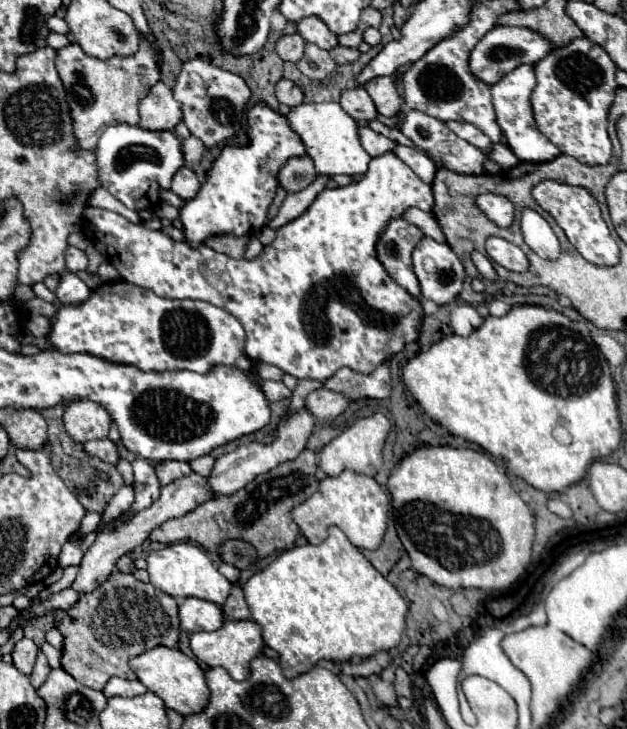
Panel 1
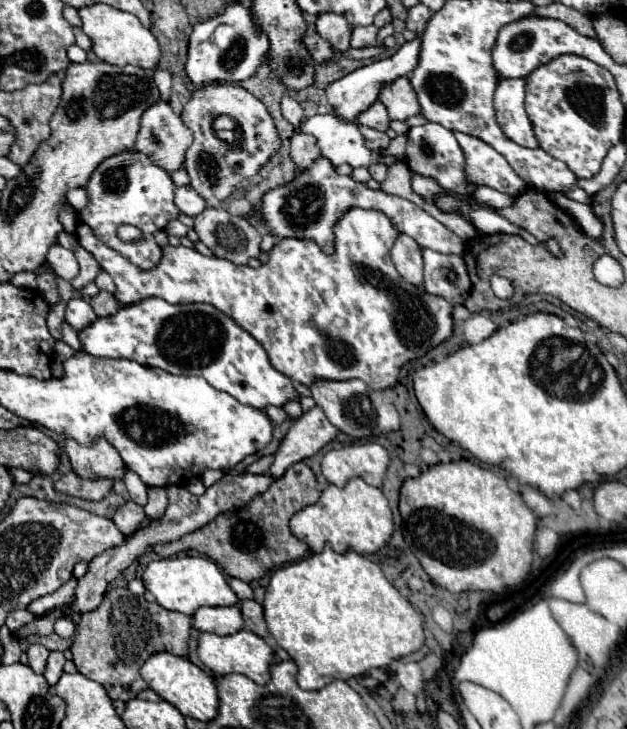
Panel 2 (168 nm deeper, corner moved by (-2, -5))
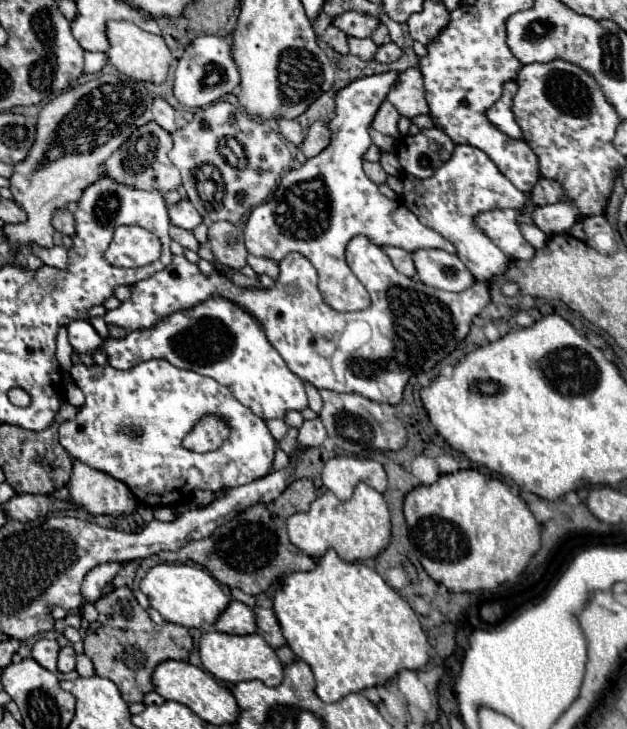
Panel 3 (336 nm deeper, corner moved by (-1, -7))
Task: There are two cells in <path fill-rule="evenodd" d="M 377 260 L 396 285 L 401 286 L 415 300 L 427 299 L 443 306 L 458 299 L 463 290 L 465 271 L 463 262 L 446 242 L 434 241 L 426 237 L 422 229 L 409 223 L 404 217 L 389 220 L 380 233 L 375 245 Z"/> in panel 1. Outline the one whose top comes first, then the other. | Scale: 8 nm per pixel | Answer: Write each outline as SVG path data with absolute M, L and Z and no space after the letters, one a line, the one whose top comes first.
M401 216L389 220L375 245L377 260L385 272L415 300L421 300L422 296L419 280L413 271L412 254L423 236L422 229Z
M423 236L412 254L413 271L419 280L422 299L434 301L443 306L458 299L463 290L465 271L463 262L446 242L434 241L431 237Z

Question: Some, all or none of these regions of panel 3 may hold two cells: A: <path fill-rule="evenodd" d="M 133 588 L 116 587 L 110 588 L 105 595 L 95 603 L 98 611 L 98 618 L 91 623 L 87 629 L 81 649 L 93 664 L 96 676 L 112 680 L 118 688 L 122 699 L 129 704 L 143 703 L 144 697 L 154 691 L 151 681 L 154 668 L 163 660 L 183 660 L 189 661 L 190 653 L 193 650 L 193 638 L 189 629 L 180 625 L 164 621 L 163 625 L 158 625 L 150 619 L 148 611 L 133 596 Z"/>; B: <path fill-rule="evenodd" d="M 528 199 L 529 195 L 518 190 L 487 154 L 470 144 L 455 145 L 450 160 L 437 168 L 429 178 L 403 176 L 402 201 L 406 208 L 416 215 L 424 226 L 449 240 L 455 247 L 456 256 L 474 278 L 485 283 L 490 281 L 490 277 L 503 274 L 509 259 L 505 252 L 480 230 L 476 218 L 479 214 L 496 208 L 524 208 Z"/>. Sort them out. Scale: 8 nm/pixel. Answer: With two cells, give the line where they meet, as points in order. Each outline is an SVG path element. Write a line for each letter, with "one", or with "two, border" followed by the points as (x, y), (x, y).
A: one
B: one

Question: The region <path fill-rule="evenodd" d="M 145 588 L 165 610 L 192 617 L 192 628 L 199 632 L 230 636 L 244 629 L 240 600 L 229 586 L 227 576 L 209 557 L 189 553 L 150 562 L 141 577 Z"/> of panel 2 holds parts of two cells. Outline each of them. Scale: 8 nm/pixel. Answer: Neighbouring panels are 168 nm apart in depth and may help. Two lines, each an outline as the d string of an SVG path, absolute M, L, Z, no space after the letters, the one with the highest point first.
M180 554L150 562L141 580L146 590L153 594L159 606L191 617L201 607L227 607L240 603L221 567L209 557L200 554Z
M240 605L201 607L192 616L192 628L196 628L196 630L202 633L215 633L219 634L219 636L235 634L235 632L244 629Z

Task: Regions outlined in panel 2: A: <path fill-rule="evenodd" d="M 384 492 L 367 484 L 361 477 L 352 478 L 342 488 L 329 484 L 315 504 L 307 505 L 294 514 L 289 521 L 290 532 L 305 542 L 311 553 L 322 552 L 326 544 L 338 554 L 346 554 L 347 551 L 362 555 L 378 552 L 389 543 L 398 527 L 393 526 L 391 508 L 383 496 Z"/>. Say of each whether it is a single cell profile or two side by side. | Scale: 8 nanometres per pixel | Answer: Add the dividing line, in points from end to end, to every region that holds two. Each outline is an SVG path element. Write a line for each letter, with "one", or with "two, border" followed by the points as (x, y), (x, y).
A: one

